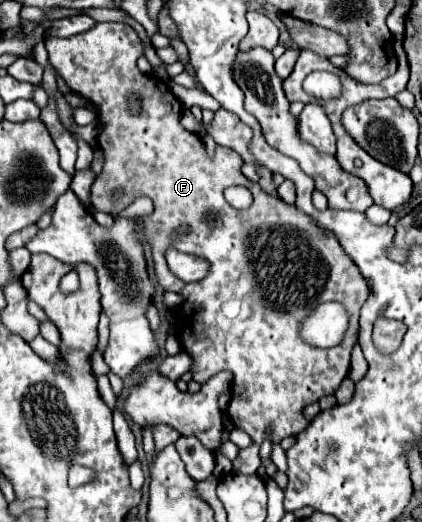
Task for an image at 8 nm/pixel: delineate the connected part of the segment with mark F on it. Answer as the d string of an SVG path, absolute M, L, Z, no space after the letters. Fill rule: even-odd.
M97 23L91 31L85 31L85 33L79 33L79 35L71 35L71 37L65 37L65 39L63 39L63 37L53 37L53 35L49 35L49 37L45 37L45 47L47 47L47 53L49 53L49 63L55 67L55 71L59 73L59 77L67 83L67 87L69 87L73 93L77 93L77 95L85 97L87 101L91 101L93 107L97 109L97 115L99 115L97 119L99 119L99 125L101 125L103 131L99 133L97 141L99 141L99 147L103 149L105 163L103 163L103 173L97 177L97 181L95 181L93 187L91 187L91 205L93 205L97 211L105 211L105 213L123 211L123 209L131 203L131 193L143 193L143 195L151 197L151 201L153 201L153 205L155 205L153 215L141 219L141 233L145 235L147 243L151 245L153 269L155 269L155 275L157 275L157 283L159 283L165 291L173 291L173 293L177 293L177 295L181 295L181 297L185 299L185 303L181 305L181 311L185 313L185 317L187 317L187 321L189 321L189 331L187 331L189 337L179 337L179 339L181 339L183 351L185 351L187 355L191 355L191 359L193 359L193 365L191 365L193 369L189 369L189 371L191 371L191 375L193 375L193 381L207 381L207 379L211 379L211 377L213 377L215 373L219 373L219 371L229 371L229 373L233 375L233 379L231 379L231 401L229 401L227 413L229 413L233 425L235 425L237 429L249 433L249 437L253 439L253 443L251 443L247 449L241 449L241 451L239 451L237 459L233 461L233 471L235 471L235 473L245 473L245 475L255 475L257 469L259 469L259 465L261 465L261 463L259 463L259 447L261 447L261 443L265 441L265 437L271 435L271 443L279 443L281 439L285 439L285 437L289 437L289 435L297 435L299 431L303 431L303 429L307 427L307 423L309 423L309 421L303 417L303 409L305 409L307 405L319 401L319 399L325 397L325 395L334 394L343 381L343 377L349 373L351 351L353 351L353 347L355 347L355 343L357 343L359 309L363 307L363 303L365 303L365 299L367 299L367 289L369 289L369 285L367 285L367 281L363 279L363 275L359 273L357 265L351 261L351 257L345 255L345 251L341 249L339 241L333 237L331 231L323 231L323 229L317 225L317 221L315 221L313 217L309 217L307 213L303 213L303 211L297 209L295 205L289 205L289 203L281 201L279 197L273 197L273 195L265 193L257 183L247 181L247 177L243 177L243 173L241 173L243 159L241 159L233 149L217 145L217 147L215 147L215 153L213 153L213 157L211 157L211 155L207 153L207 149L205 149L205 145L203 145L203 141L201 141L201 137L181 127L181 123L179 123L179 117L181 117L181 103L175 99L175 95L171 93L171 89L169 89L159 77L145 75L145 73L139 71L139 67L137 67L137 57L143 53L143 45L141 45L141 39L137 37L137 33L135 33L129 25L123 25L123 23ZM131 97L139 97L139 101L141 101L141 111L139 111L139 113L133 113L133 111L129 109L129 99L131 99ZM231 185L245 185L245 187L253 193L253 205L251 205L247 211L233 209L233 207L225 201L223 191L225 191L227 187L231 187ZM117 191L119 191L119 197L113 199L113 195L115 195ZM179 227L185 227L187 233L175 237L173 233L175 233ZM169 247L175 247L177 251L195 255L195 257L199 257L199 259L207 259L207 261L209 261L209 273L207 273L207 277L201 279L201 281L195 281L195 283L185 283L185 281L181 281L179 277L175 277L175 275L169 271L167 261L165 261L165 251L167 251ZM325 301L339 301L339 303L343 303L343 305L347 307L349 315L351 315L351 329L347 329L347 337L345 337L347 347L319 349L319 347L313 347L313 345L309 345L307 341L303 341L303 339L299 337L299 323L301 323L307 315L311 315L311 311L313 311L317 305L321 305L321 303L325 303Z

